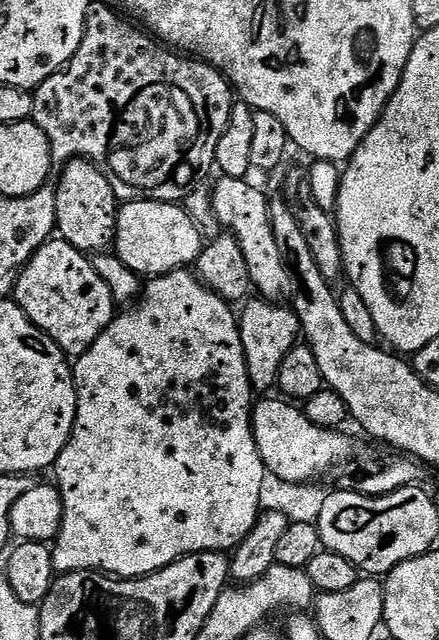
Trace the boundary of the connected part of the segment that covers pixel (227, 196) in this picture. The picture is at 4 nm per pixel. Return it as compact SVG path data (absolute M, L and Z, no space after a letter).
M224 176L218 179L217 187L214 185L211 190L215 216L243 248L247 272L251 272L256 293L261 293L258 295L267 302L288 303L293 296L293 273L287 268L283 255L279 253L279 243L275 240L275 232L271 230L270 199L265 198L259 187L252 186L252 181Z

